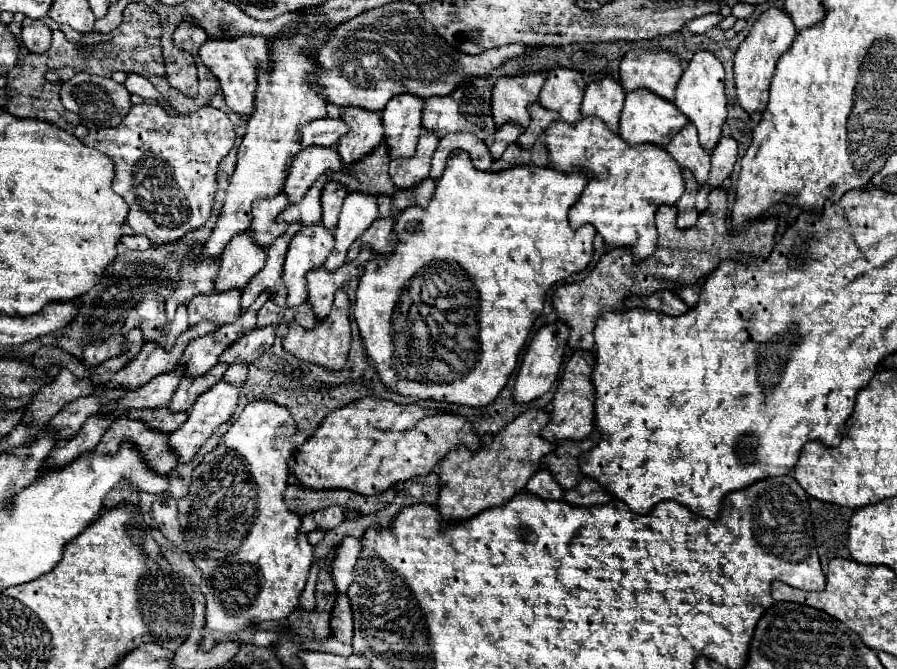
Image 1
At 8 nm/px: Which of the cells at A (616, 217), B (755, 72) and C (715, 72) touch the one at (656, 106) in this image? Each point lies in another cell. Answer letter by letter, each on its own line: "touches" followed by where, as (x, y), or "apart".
A: touches (639, 144)
B: apart
C: touches (681, 112)

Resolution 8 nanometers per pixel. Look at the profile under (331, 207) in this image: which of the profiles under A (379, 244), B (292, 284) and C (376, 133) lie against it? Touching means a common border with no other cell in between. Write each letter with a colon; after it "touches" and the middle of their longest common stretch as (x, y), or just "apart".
A: apart
B: touches (326, 227)
C: apart

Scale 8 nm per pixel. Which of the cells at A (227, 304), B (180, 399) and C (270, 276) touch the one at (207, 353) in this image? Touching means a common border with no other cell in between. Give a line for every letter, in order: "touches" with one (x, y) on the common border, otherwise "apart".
A: touches (229, 323)
B: touches (201, 374)
C: touches (254, 299)

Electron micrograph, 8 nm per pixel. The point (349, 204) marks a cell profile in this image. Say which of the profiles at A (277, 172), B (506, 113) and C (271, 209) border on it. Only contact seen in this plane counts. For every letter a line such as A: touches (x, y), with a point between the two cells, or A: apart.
A: apart
B: apart
C: apart

